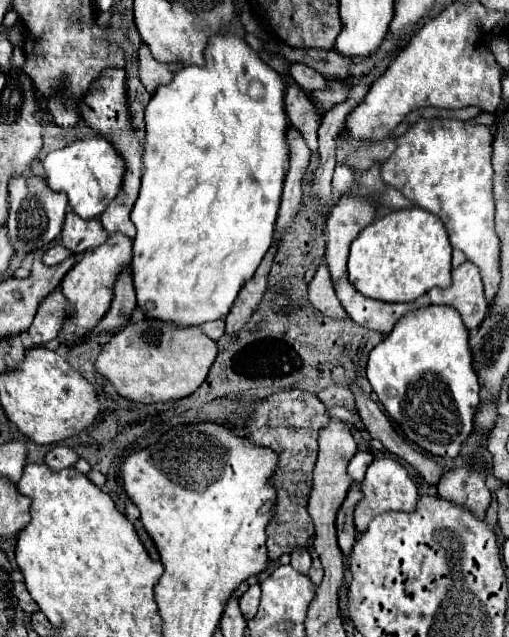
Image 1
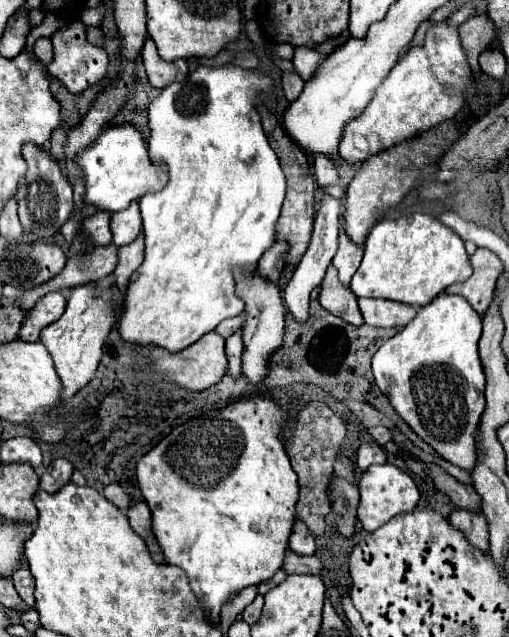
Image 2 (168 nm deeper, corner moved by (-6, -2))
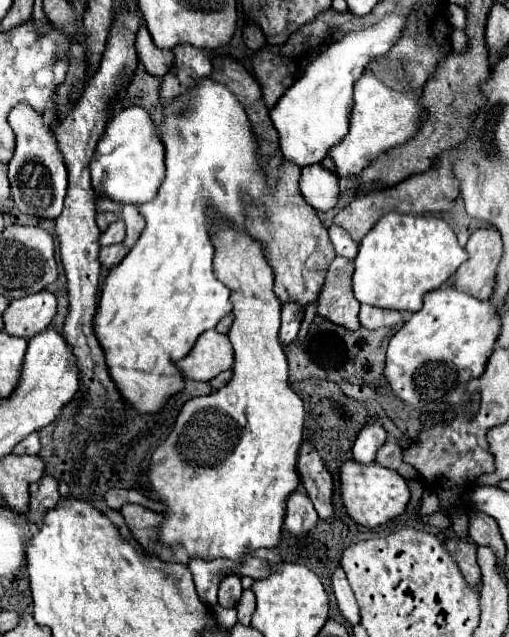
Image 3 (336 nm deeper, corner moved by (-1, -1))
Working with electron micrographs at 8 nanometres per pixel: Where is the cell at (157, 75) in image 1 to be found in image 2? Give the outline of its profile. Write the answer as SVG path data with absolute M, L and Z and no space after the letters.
M148 37L144 47L142 47L142 59L144 59L144 69L146 69L146 75L148 75L148 81L152 87L156 89L164 89L166 85L174 83L176 81L176 75L178 75L178 69L174 63L166 63L158 51L156 51L156 45L154 41Z

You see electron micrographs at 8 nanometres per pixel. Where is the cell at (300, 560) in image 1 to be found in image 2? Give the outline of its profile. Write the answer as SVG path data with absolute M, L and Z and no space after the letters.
M296 525L292 535L290 535L290 549L296 555L314 555L316 545L314 545L314 537L310 535L310 531L306 529L306 525Z

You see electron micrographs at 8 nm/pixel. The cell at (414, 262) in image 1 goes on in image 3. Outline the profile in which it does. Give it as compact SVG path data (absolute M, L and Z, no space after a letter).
M389 212L361 240L353 292L363 304L417 312L423 306L423 294L443 286L465 260L467 252L457 244L457 236L445 220Z

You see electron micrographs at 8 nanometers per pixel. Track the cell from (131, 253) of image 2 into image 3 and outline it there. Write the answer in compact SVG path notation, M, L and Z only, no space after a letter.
M125 204L123 210L121 210L121 216L123 216L123 222L127 226L125 246L133 248L133 244L137 242L141 230L145 228L145 218L139 214L139 206L133 206L133 204Z

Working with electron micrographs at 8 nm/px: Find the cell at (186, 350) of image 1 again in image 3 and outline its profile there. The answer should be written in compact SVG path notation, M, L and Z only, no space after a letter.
M205 330L193 350L177 362L183 374L191 380L209 382L217 374L233 368L233 348L227 334L219 334L217 330Z

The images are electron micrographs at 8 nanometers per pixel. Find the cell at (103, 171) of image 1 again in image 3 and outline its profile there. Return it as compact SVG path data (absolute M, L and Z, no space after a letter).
M131 106L113 114L91 160L91 184L95 192L121 204L143 204L153 200L163 178L165 148L149 112L141 106Z

